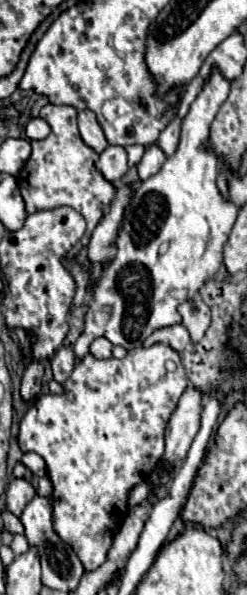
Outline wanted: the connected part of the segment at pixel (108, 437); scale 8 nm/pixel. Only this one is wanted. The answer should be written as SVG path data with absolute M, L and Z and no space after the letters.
M165 343L131 349L123 359L95 359L89 353L75 363L71 377L63 383L63 393L39 395L21 419L21 451L33 451L47 463L47 473L53 483L51 503L55 531L67 545L71 545L87 571L103 565L113 541L113 531L119 523L119 511L127 509L129 491L145 481L157 467L165 447L163 435L167 419L187 387L189 381L181 357Z

